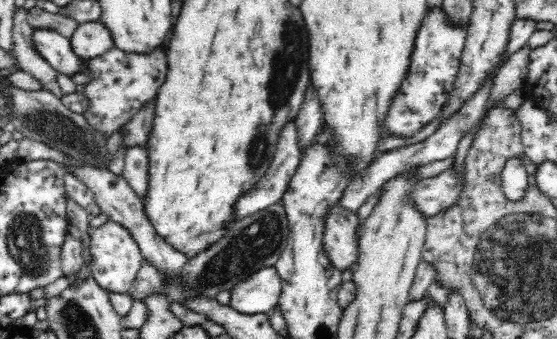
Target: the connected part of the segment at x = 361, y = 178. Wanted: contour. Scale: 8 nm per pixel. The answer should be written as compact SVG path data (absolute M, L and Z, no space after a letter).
M491 84L483 86L483 89L481 89L479 93L476 93L475 97L470 99L462 107L462 112L448 119L448 122L445 122L432 136L415 144L405 145L387 152L379 153L373 161L365 164L363 169L352 175L347 189L336 204L337 208L341 208L341 210L345 210L345 212L357 214L359 207L365 205L365 201L367 201L371 195L375 195L375 193L376 195L379 194L391 180L399 176L407 175L407 173L422 165L427 165L427 163L431 163L431 161L453 156L457 151L461 138L465 135L465 131L469 131L469 129L473 127L473 123L479 119L481 111L483 111L483 105L485 105L485 99L487 99L487 95L489 95L489 89L491 89Z

